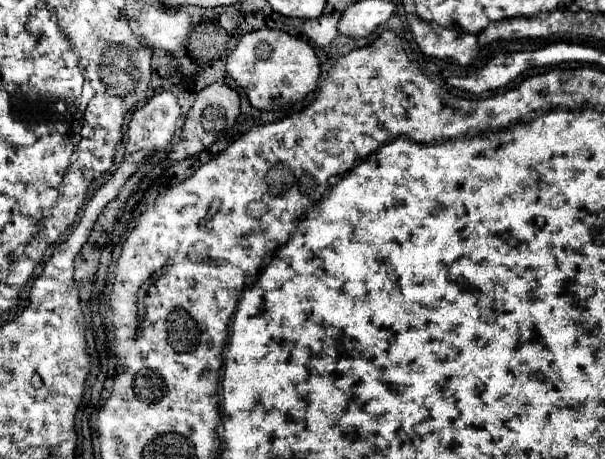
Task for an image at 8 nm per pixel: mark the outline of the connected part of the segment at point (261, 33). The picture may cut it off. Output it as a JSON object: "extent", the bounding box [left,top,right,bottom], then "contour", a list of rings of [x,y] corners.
{"extent":[226,28,320,110],"contour":[[[262,28],[240,38],[238,46],[226,62],[226,72],[246,92],[250,104],[258,110],[274,110],[278,104],[292,104],[310,94],[320,76],[320,64],[314,48],[282,30]]]}

